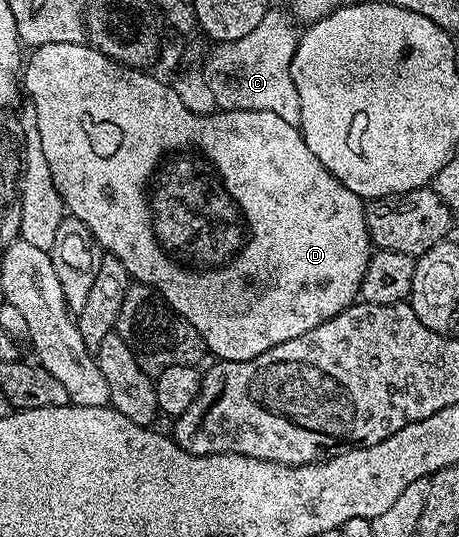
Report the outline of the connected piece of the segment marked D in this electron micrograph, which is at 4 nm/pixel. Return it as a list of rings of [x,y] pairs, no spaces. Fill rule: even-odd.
[[[87,42],[82,43],[63,43],[62,45],[42,45],[35,48],[31,52],[32,55],[27,56],[26,62],[22,67],[22,87],[28,91],[31,105],[37,110],[37,127],[39,136],[42,139],[42,150],[46,155],[46,162],[49,165],[49,171],[53,177],[53,185],[57,189],[62,202],[66,208],[67,214],[71,218],[82,221],[82,225],[86,225],[89,235],[107,254],[113,255],[125,266],[129,276],[137,283],[144,283],[148,287],[153,287],[155,291],[159,291],[160,296],[167,301],[168,304],[176,310],[186,321],[190,321],[190,325],[194,325],[194,329],[198,329],[198,333],[204,338],[205,348],[209,352],[216,354],[217,360],[229,359],[230,361],[246,361],[258,357],[262,353],[266,353],[266,349],[274,349],[274,345],[282,345],[282,341],[290,341],[290,337],[302,337],[302,333],[310,333],[310,329],[314,329],[314,325],[322,325],[322,321],[330,321],[330,317],[334,317],[338,313],[342,313],[353,303],[357,302],[360,286],[362,285],[362,277],[366,273],[366,265],[368,258],[372,256],[373,245],[372,239],[368,236],[366,229],[366,217],[364,216],[365,200],[359,199],[354,193],[350,193],[350,189],[346,189],[346,185],[342,185],[342,181],[338,181],[338,177],[334,177],[326,169],[326,165],[322,165],[322,161],[318,161],[318,157],[314,157],[314,153],[310,153],[310,145],[306,145],[304,134],[300,132],[299,127],[290,125],[290,121],[282,121],[282,117],[277,117],[275,113],[262,113],[261,111],[222,111],[215,110],[211,115],[195,115],[186,109],[186,105],[182,105],[182,97],[178,97],[175,86],[163,83],[160,79],[148,75],[147,70],[137,69],[135,67],[123,67],[121,63],[115,63],[110,57],[106,57],[102,52],[97,51],[95,47]]]

